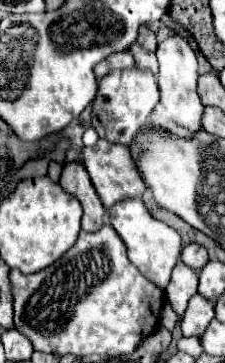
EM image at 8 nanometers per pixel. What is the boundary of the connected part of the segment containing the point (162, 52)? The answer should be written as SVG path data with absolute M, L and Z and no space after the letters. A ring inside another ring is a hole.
M171 35L157 47L157 61L159 61L159 91L161 101L151 113L151 121L147 127L161 129L167 133L173 133L177 137L191 139L197 131L201 131L201 117L203 117L203 103L197 95L197 59L189 43L181 35Z

